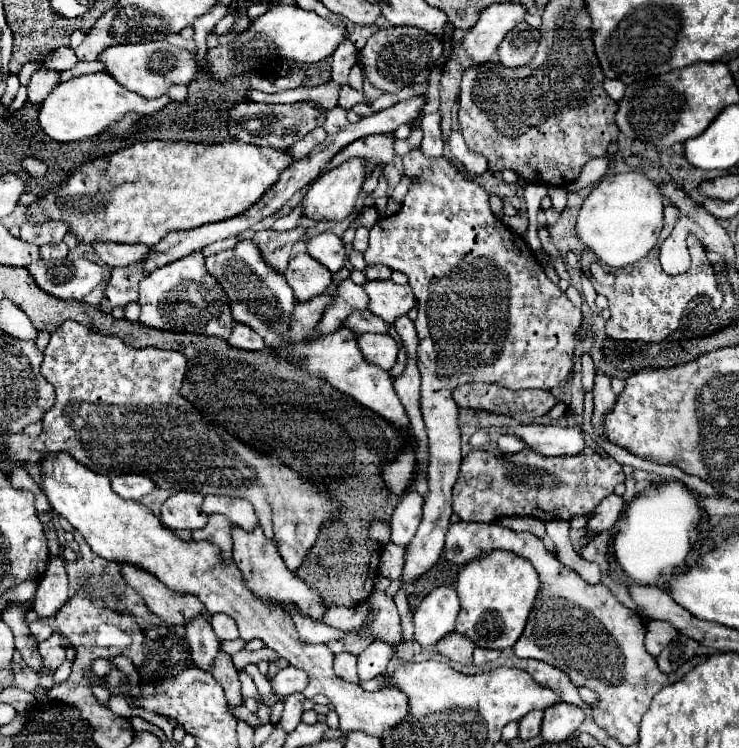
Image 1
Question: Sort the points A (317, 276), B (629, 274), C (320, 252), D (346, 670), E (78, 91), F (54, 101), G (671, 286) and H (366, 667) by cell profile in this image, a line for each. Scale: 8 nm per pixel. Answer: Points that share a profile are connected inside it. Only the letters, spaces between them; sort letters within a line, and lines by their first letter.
A
B G
C
D
E F
H

